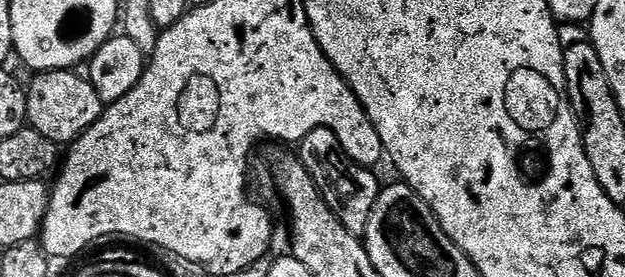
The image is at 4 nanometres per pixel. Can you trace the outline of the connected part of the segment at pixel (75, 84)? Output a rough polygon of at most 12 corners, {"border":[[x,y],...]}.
{"border":[[70,69],[36,72],[26,124],[59,147],[104,111]]}

